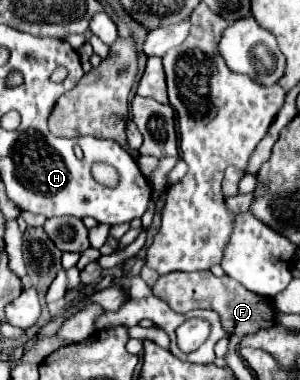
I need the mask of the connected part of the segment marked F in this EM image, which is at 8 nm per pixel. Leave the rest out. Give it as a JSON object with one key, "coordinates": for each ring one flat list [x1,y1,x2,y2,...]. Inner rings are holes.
{"coordinates":[[169,272,155,282,155,296,169,304,179,314,185,314,195,308,215,310,221,318,221,324,229,336,247,336,259,332,261,328,271,328,275,322,273,300,249,292,245,286,229,276,213,276,211,272]]}

